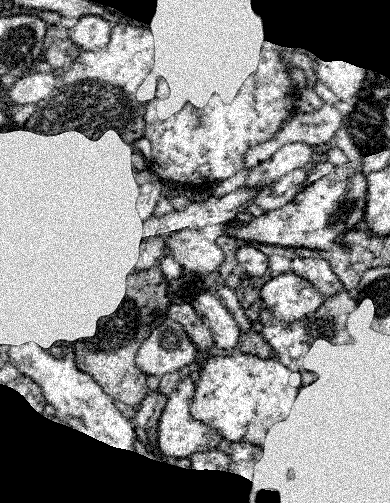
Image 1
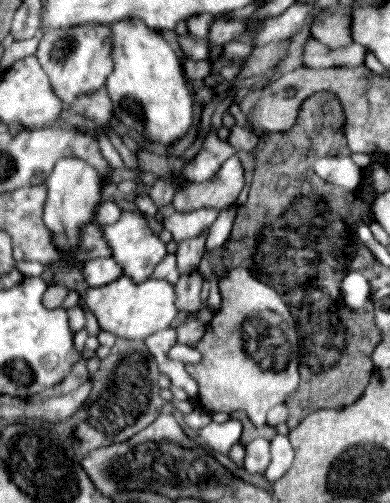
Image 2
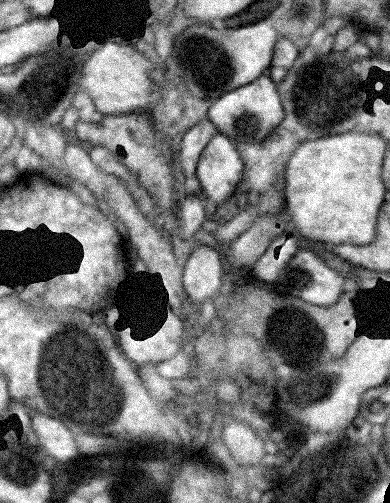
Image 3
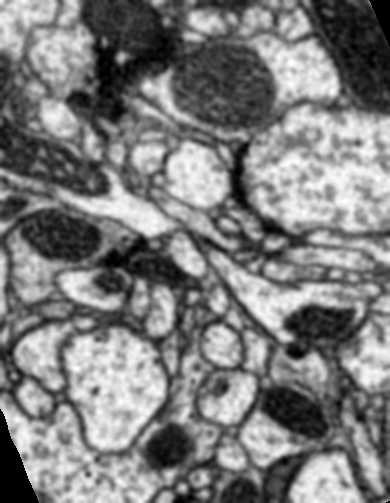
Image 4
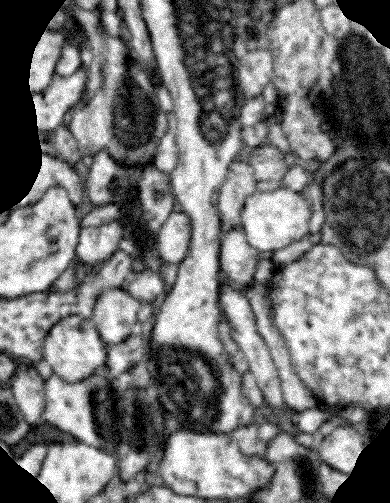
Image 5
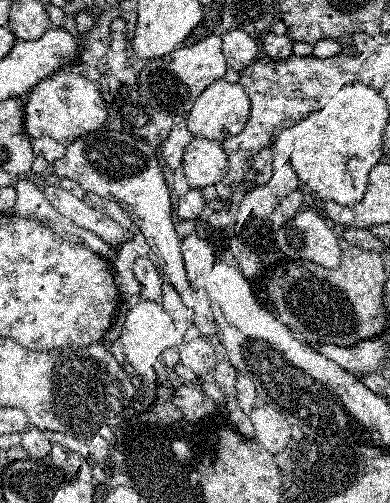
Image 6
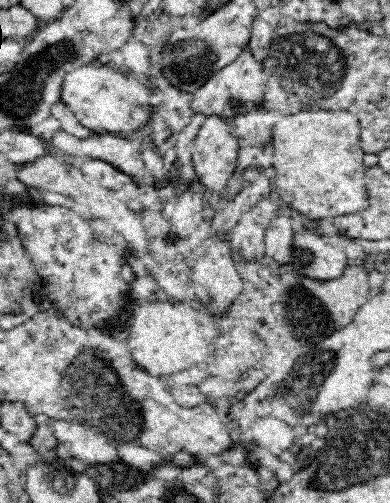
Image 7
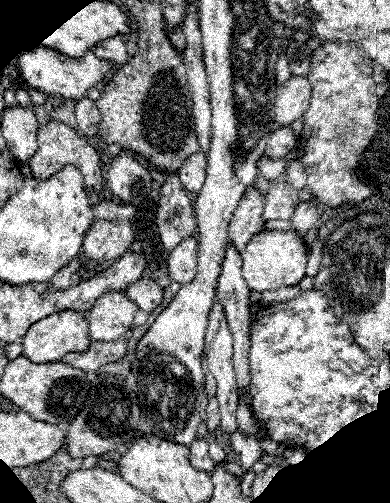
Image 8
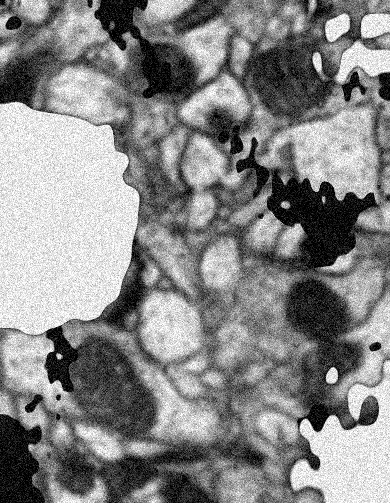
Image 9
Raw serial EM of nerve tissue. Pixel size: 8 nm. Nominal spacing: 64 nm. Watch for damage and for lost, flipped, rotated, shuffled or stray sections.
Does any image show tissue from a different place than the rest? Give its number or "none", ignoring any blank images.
2

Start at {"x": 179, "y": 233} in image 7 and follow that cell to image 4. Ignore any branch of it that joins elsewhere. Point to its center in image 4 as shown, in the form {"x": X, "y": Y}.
{"x": 217, "y": 303}

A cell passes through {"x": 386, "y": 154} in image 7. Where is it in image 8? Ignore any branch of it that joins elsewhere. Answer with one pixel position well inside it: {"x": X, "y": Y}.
{"x": 18, "y": 126}

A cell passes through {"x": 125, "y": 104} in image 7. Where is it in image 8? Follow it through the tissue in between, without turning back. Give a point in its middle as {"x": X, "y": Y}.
{"x": 166, "y": 471}

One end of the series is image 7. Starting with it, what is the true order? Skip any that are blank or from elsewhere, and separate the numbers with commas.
7, 9, 3, 1, 4, 6, 5, 8

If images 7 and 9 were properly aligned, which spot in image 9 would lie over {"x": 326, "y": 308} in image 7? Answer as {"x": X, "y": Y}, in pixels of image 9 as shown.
{"x": 339, "y": 302}

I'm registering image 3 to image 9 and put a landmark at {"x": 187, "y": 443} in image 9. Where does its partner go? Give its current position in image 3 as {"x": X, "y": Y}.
{"x": 149, "y": 442}

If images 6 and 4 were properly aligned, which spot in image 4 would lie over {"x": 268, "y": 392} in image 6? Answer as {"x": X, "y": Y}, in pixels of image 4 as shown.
{"x": 71, "y": 151}

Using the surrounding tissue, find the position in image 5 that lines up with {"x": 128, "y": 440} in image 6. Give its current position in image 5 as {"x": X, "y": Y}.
{"x": 374, "y": 133}

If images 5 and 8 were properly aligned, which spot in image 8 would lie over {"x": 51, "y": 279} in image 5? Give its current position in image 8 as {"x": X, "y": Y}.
{"x": 55, "y": 270}

